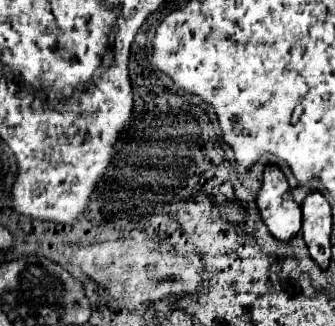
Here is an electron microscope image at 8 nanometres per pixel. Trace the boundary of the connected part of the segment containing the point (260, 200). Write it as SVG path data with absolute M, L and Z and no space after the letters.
M266 165L256 203L262 221L276 239L288 241L300 231L302 211L300 205L292 199L290 185L278 165Z

